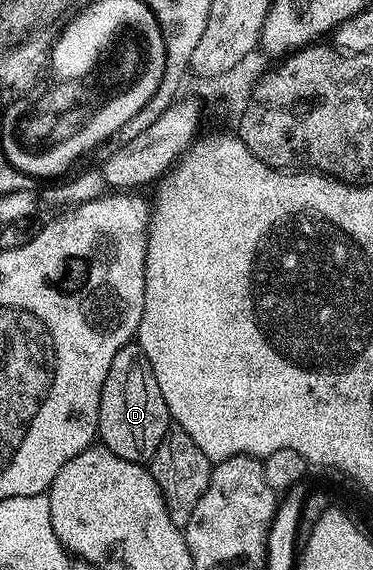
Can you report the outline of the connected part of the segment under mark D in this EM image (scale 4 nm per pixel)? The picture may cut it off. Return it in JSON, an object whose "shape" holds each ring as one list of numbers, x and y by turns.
{"shape":[[138,342,126,343,117,349,113,365,101,389,101,405,97,409,97,435,102,446,108,447,125,461,146,464,157,453,157,445,169,434,173,420,161,397,161,385,153,377,153,365,140,349]]}

